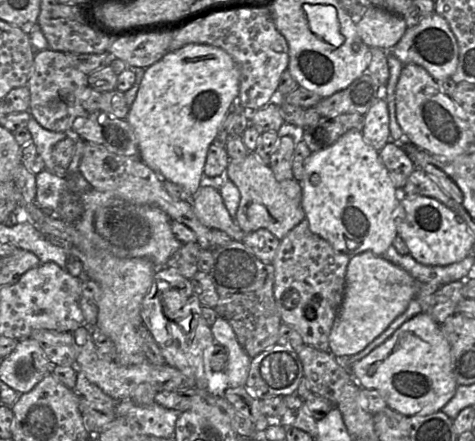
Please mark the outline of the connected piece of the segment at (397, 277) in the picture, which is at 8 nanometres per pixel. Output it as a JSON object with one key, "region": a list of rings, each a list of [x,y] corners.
{"region":[[[371,251],[351,256],[343,299],[328,337],[330,353],[342,358],[362,351],[407,309],[417,291],[416,280],[406,270],[382,256]]]}

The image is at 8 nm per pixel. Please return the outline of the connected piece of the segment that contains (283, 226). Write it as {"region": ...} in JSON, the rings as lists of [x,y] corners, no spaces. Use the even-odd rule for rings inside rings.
{"region":[[[249,152],[244,159],[230,160],[226,173],[240,191],[234,220],[244,233],[264,228],[281,240],[305,218],[300,182],[295,178],[277,181],[271,168],[263,164],[254,152]]]}

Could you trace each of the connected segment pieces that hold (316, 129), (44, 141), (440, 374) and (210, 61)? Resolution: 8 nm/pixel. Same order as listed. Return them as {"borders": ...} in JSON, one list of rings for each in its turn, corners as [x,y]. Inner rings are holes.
{"borders":[[[[359,113],[321,116],[303,128],[302,141],[313,153],[329,147],[349,130],[362,131],[363,127],[364,116]]],[[[32,116],[28,121],[27,128],[31,133],[32,141],[36,145],[38,154],[44,161],[45,170],[59,177],[71,177],[67,173],[67,169],[58,166],[52,157],[53,146],[65,139],[67,134],[65,132],[53,132],[44,129]]],[[[426,313],[404,322],[380,346],[350,365],[349,372],[361,388],[378,390],[387,406],[406,416],[441,411],[458,386],[452,372],[450,345],[440,325]]],[[[187,44],[167,53],[145,69],[136,98],[125,118],[136,135],[141,161],[160,175],[184,188],[192,198],[201,187],[209,146],[215,141],[220,125],[238,99],[240,71],[233,58],[218,47]]]]}

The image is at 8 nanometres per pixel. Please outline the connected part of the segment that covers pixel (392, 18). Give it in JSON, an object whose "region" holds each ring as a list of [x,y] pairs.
{"region":[[[372,5],[366,8],[364,15],[357,23],[362,41],[370,48],[380,48],[384,51],[391,51],[407,28],[403,16]]]}

